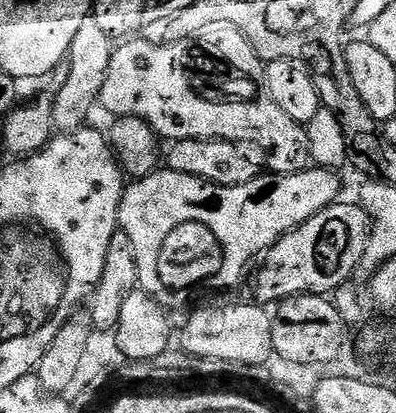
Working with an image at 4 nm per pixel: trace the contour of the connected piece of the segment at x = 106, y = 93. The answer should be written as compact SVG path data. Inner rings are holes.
M221 25L213 29L206 29L204 33L199 33L195 37L186 37L183 41L175 41L172 44L172 49L167 45L154 45L151 41L139 40L124 40L120 44L123 46L120 47L119 45L114 50L112 62L109 63L107 79L103 89L101 89L98 104L102 108L107 108L112 113L112 118L136 117L142 121L147 121L151 124L151 128L159 134L160 138L167 140L168 137L168 142L171 143L176 141L233 141L236 143L246 143L248 146L254 147L256 150L262 151L265 154L266 168L275 175L303 173L306 169L312 168L313 162L311 160L311 152L309 151L309 135L307 134L306 128L298 125L293 119L289 119L289 115L285 115L285 111L281 111L281 107L277 107L277 103L273 103L273 99L268 97L260 86L259 89L255 86L254 79L247 77L246 69L260 68L261 62L257 51L249 43L249 39L245 39L245 35L240 29L235 29L231 25Z

